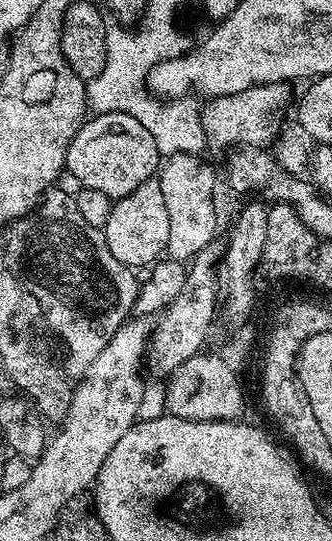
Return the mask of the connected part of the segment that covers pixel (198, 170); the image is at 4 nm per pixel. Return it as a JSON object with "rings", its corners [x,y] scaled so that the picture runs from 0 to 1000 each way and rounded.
{"rings":[[[521,285],[494,298],[479,318],[503,403],[512,409],[500,468],[533,482],[572,482],[654,436],[654,396],[642,388],[648,322],[639,311],[605,296],[578,285]]]}

